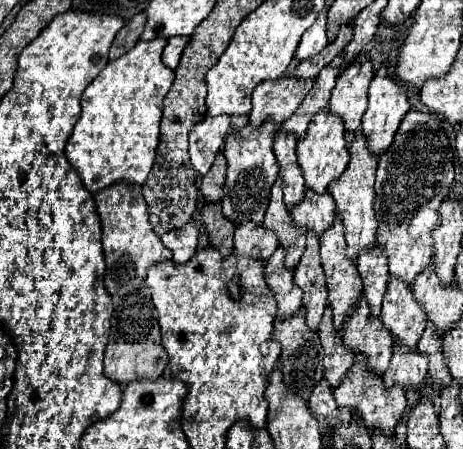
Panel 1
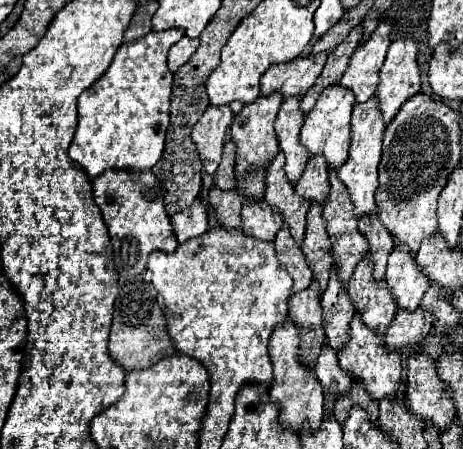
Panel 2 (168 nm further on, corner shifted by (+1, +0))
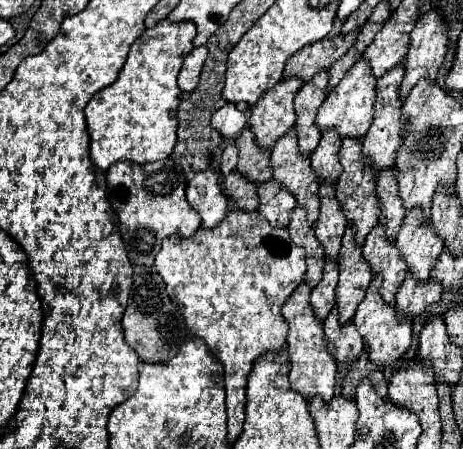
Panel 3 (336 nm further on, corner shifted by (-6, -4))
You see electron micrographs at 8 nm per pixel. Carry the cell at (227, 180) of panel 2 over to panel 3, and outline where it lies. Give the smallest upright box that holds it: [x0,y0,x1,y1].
[235,128,271,184]

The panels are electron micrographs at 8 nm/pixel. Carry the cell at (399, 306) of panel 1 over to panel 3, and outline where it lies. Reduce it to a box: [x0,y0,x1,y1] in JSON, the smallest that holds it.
[395,210,443,280]

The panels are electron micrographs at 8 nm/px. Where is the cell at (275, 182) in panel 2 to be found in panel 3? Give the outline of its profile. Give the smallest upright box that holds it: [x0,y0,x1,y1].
[271,128,319,224]

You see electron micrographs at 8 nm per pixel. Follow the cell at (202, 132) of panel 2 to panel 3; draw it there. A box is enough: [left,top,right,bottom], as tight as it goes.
[221,148,239,176]

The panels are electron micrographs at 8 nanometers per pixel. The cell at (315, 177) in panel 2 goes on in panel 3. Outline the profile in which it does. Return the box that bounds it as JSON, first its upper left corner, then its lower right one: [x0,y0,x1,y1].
[311,130,341,180]

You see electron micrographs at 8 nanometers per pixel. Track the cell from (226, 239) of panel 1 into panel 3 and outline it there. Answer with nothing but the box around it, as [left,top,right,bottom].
[225,170,259,212]

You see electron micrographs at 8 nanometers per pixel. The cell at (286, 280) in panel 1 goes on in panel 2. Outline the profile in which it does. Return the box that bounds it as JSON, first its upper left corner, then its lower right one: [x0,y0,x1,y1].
[274,226,312,294]

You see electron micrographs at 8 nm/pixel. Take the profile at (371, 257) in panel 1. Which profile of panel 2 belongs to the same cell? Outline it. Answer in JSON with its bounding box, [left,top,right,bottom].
[358,214,394,282]

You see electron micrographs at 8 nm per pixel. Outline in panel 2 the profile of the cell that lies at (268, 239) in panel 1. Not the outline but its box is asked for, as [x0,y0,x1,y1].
[242,198,282,242]

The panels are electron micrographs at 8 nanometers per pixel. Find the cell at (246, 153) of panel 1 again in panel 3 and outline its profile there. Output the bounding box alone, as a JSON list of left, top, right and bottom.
[249,78,303,148]

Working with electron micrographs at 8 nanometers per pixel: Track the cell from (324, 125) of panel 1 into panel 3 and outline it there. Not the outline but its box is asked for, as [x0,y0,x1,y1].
[317,60,377,138]

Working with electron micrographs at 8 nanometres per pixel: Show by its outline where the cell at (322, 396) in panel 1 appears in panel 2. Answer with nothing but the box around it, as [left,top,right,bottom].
[316,344,352,398]

